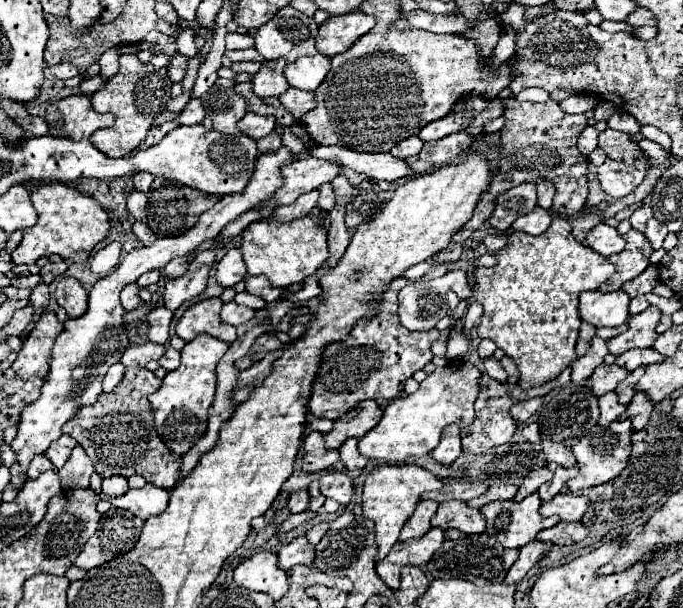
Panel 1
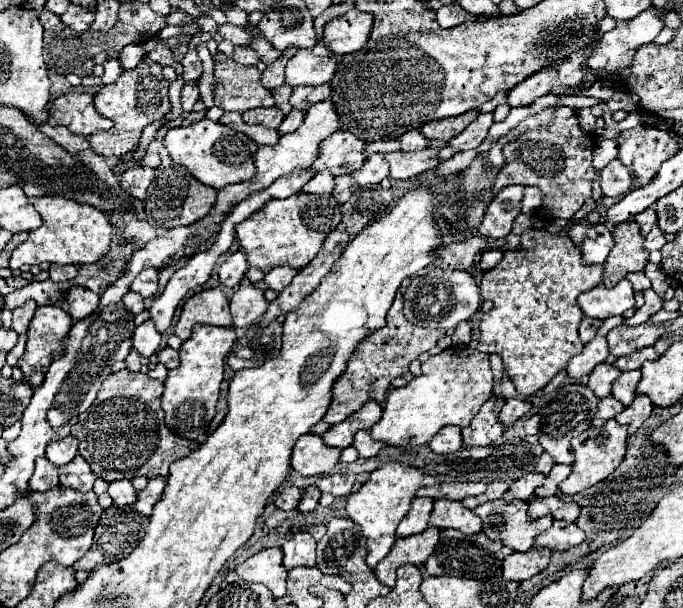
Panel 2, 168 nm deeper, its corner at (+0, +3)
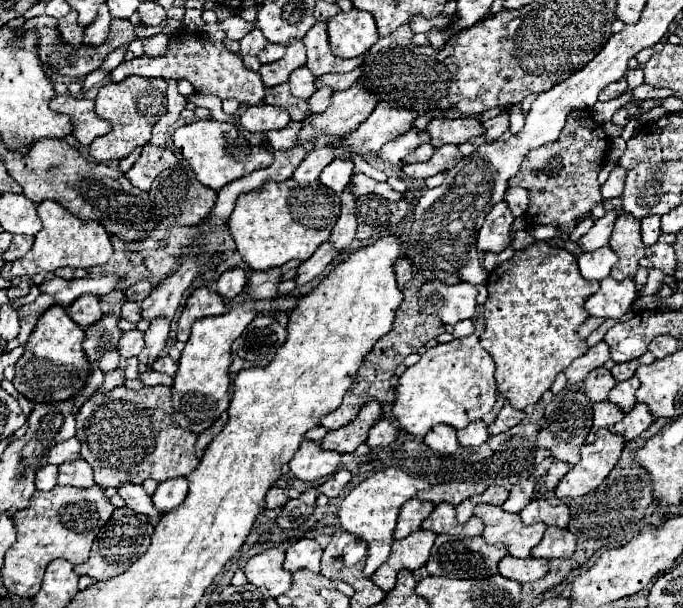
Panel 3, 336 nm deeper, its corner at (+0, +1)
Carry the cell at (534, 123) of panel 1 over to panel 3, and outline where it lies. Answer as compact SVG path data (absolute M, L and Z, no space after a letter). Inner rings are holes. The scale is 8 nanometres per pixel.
M571 112L567 116L567 124L559 140L551 144L543 144L537 150L531 150L525 156L525 164L519 170L519 174L509 180L511 186L521 186L529 193L529 207L525 215L527 223L531 226L555 226L559 232L569 234L577 226L579 218L589 214L597 204L603 204L605 198L601 196L597 176L605 160L607 144L609 142L607 142L607 134L603 132L603 126L597 124L589 112Z

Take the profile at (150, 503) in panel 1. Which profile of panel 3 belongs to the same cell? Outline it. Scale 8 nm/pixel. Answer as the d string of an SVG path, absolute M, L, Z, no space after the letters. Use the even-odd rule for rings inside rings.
M171 478L157 486L153 494L153 504L157 504L157 510L169 512L171 508L179 506L187 496L187 478Z

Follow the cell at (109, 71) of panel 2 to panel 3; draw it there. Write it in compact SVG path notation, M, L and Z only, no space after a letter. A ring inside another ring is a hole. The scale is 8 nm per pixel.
M175 32L163 56L153 58L153 56L141 54L133 58L131 62L123 62L119 68L111 70L111 80L121 82L123 78L133 74L145 76L145 78L163 78L163 80L185 78L201 94L213 94L213 96L219 96L221 100L237 98L241 104L249 104L249 106L261 104L265 96L265 86L261 82L261 76L253 70L247 70L239 54L229 52L223 46L223 42L209 42L201 34L193 34L193 32Z

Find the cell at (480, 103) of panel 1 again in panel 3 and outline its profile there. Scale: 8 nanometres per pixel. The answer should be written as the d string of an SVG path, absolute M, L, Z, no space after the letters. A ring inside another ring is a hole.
M435 118L427 132L431 134L431 146L439 148L443 144L463 144L469 138L483 136L485 128L477 118Z

